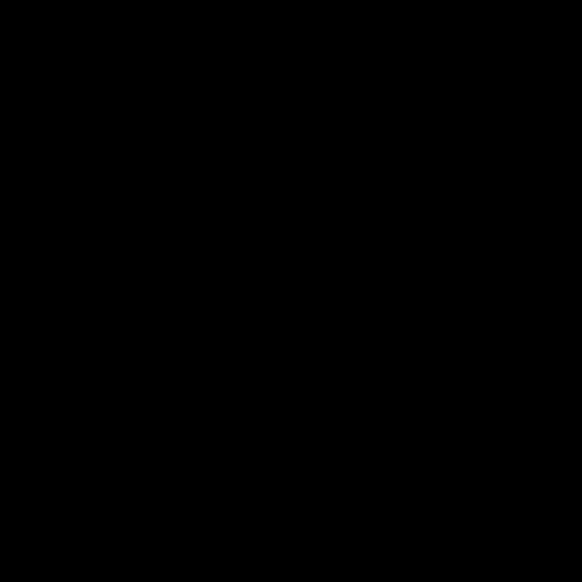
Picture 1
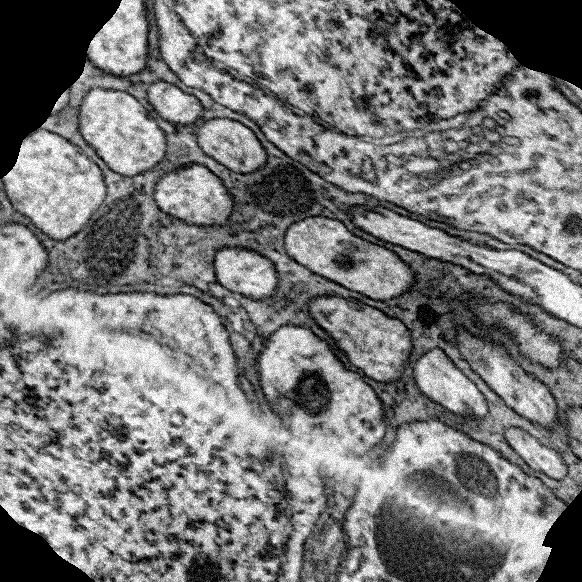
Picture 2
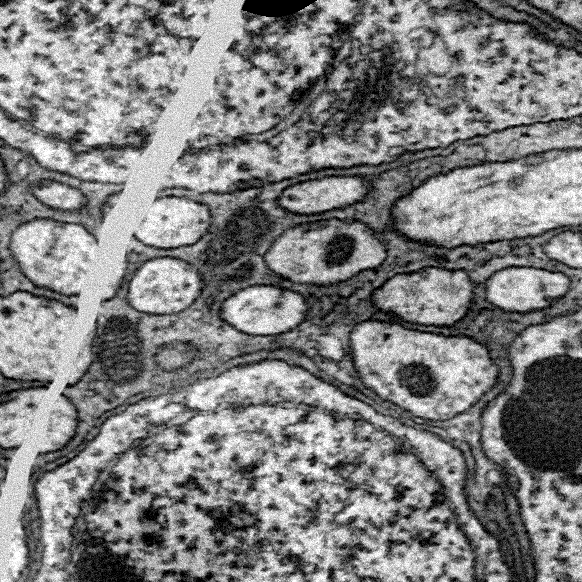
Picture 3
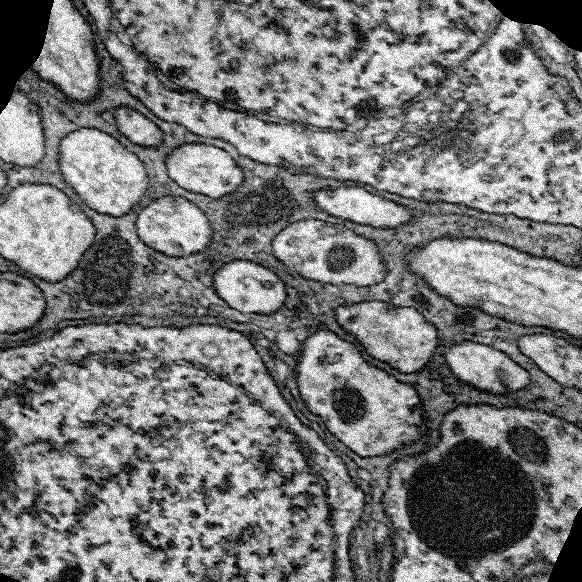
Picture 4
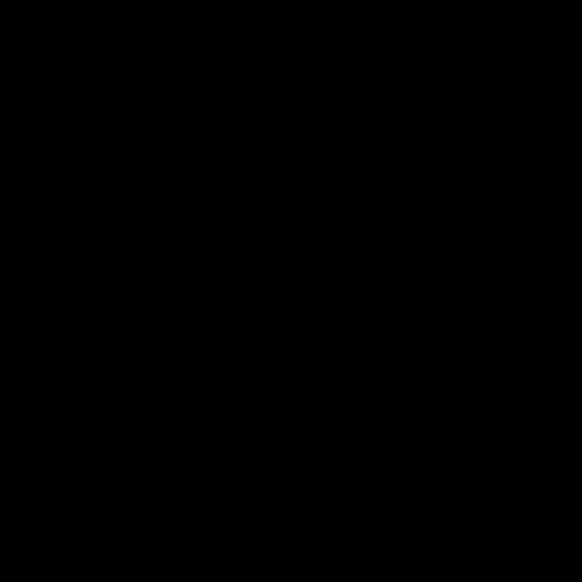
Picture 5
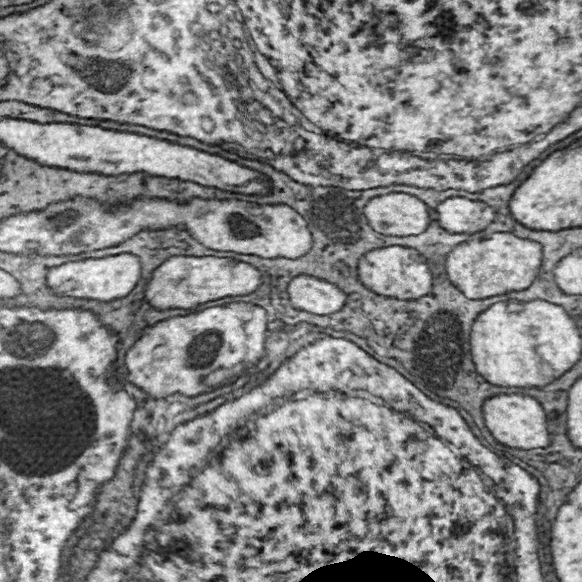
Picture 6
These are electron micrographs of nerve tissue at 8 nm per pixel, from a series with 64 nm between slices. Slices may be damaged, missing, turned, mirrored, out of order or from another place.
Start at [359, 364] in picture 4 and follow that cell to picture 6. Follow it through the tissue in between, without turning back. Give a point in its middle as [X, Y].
[220, 340]

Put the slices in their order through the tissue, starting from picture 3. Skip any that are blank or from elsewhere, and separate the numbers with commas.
3, 4, 2, 6

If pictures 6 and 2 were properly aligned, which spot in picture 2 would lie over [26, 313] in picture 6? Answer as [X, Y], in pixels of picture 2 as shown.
[485, 449]

